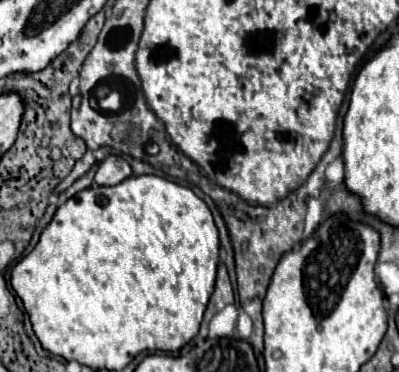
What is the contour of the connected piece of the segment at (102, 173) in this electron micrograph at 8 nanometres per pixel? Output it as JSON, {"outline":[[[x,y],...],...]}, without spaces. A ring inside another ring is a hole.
{"outline":[[[109,155],[105,161],[99,163],[99,169],[95,173],[97,185],[117,185],[123,179],[131,177],[131,165],[121,155]]]}

